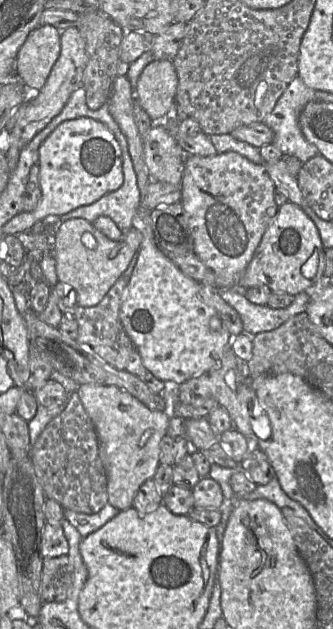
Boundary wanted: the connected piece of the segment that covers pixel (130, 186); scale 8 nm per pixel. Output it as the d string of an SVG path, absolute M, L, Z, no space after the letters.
M108 102L103 104L99 109L95 110L95 116L99 119L99 122L103 123L107 126L107 128L111 131L113 136L115 137L116 141L118 142L121 154L122 154L122 166L123 166L123 174L124 174L124 181L122 186L110 193L105 194L96 202L78 207L72 210L69 213L63 214L61 216L54 216L50 215L46 217L42 222L45 225L57 225L59 226L62 222L72 219L72 218L83 218L88 222L92 223L99 217L99 216L108 216L110 217L119 229L124 233L130 230L133 227L133 218L137 215L140 207L140 191L137 185L137 178L133 168L132 160L128 151L128 144L124 134L121 132L118 124L112 118L108 108Z

